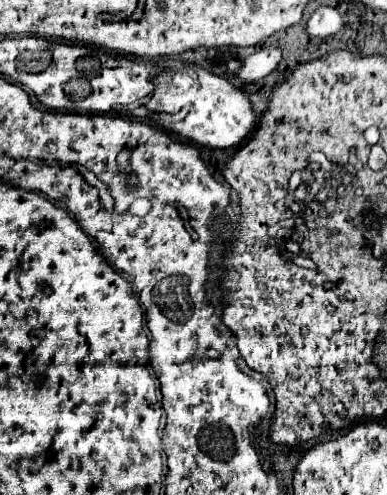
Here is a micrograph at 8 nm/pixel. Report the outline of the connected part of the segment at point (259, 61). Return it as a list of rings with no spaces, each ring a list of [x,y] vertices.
[[[268,47],[268,49],[256,51],[254,55],[250,55],[250,57],[246,59],[246,63],[242,65],[242,69],[238,71],[238,77],[240,77],[242,81],[248,81],[248,83],[250,83],[250,81],[258,81],[258,79],[266,77],[268,73],[272,73],[272,71],[276,69],[280,57],[282,57],[280,49]]]

